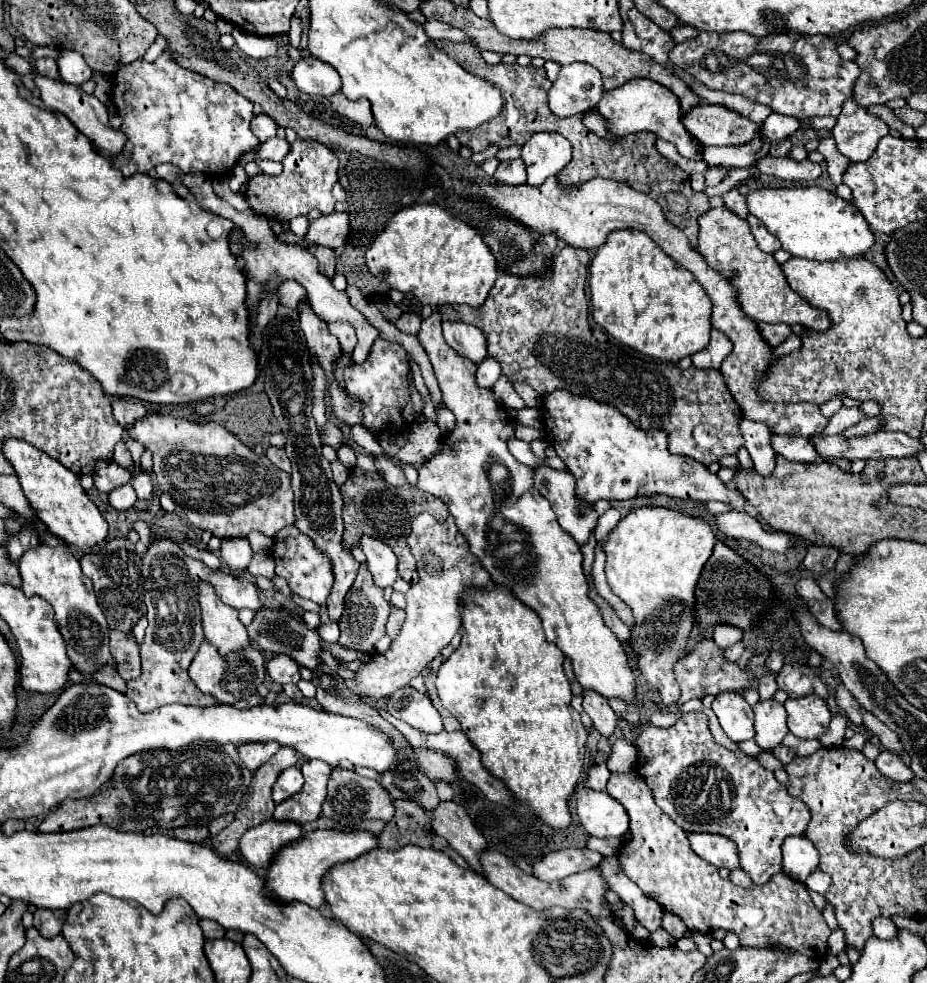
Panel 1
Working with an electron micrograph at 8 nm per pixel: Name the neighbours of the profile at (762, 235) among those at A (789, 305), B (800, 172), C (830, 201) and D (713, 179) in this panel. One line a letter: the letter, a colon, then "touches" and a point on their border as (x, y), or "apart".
A: touches (756, 240)
B: apart
C: touches (767, 229)
D: apart

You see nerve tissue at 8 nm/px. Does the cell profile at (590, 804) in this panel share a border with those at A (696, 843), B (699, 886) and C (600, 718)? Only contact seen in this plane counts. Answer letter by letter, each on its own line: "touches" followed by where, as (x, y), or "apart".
A: apart
B: touches (622, 807)
C: apart

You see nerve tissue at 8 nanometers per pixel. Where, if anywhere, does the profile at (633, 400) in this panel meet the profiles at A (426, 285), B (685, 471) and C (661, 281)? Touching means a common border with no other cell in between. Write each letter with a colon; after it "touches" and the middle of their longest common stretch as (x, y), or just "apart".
A: touches (469, 305)
B: touches (630, 421)
C: touches (642, 353)

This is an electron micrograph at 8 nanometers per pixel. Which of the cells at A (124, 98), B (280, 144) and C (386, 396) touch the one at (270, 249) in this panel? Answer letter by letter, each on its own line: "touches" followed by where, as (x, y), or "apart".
A: touches (181, 169)
B: apart
C: touches (367, 355)

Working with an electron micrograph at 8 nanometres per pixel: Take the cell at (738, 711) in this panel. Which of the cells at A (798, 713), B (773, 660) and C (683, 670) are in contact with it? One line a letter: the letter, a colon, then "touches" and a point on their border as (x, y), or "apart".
A: apart
B: apart
C: touches (729, 691)

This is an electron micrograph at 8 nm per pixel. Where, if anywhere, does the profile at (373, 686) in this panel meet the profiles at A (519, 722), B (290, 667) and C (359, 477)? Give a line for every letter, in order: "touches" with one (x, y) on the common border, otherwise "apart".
A: touches (460, 604)
B: apart
C: touches (408, 544)

